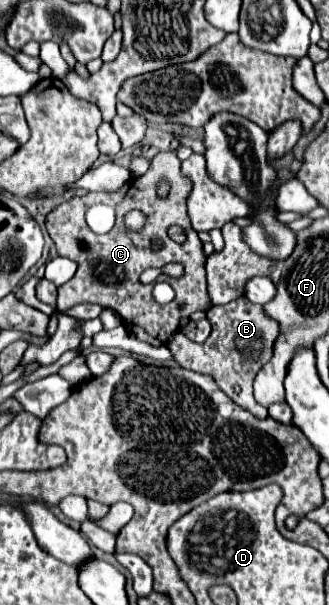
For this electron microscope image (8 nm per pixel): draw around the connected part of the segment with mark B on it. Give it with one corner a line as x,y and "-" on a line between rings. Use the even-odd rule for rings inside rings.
244,296
224,306
212,306
208,310
208,320
212,324
212,334
202,344
192,342
180,332
170,336
166,346
172,350
174,360
186,370
208,374
228,398
232,398
240,408
252,412
256,418
268,418
268,410
260,406
252,396
252,382
260,368
272,358
274,342
280,334
280,324
260,306
248,302
-
234,386
240,386
240,394
234,392

